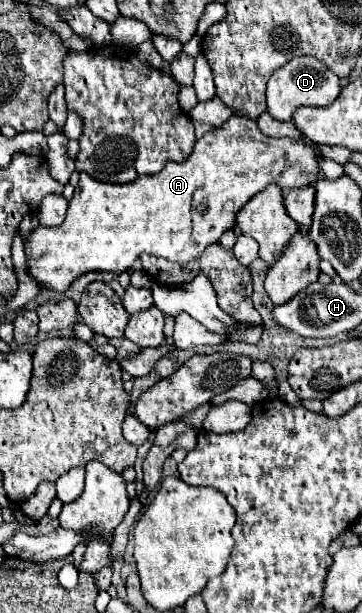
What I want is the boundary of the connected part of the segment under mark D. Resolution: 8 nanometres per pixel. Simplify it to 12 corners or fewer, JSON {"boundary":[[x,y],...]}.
{"boundary":[[313,57],[271,75],[267,111],[291,121],[297,107],[329,105],[339,77]]}

